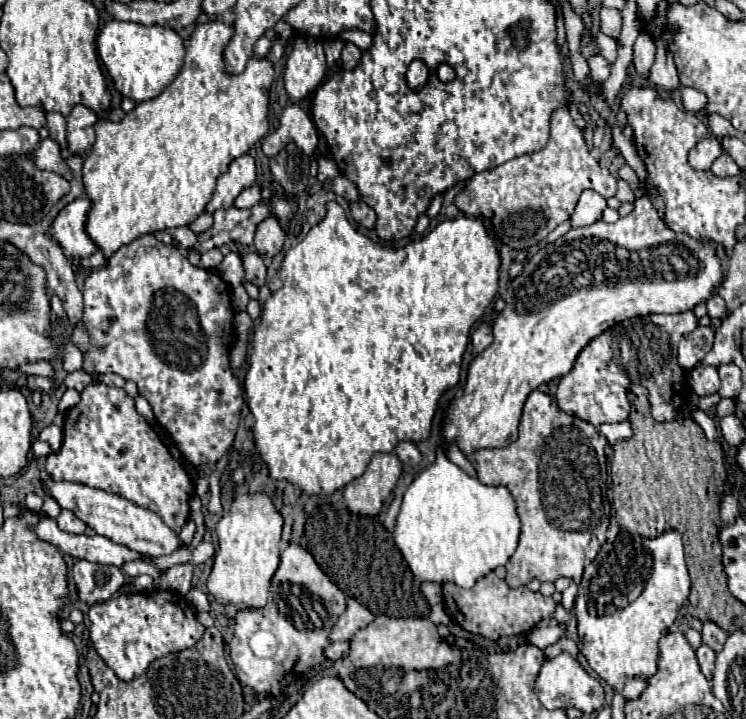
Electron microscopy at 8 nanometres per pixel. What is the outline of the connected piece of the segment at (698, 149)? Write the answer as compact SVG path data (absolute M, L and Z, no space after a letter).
M706 137L702 139L688 155L688 161L694 169L710 169L710 165L714 163L716 157L722 155L722 145L716 137Z

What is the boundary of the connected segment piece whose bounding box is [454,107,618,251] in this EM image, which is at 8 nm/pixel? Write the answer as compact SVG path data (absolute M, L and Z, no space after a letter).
M568 107L556 109L550 119L550 141L542 151L506 161L504 165L478 173L456 195L454 205L466 215L482 217L498 241L510 249L526 251L536 247L560 223L574 213L584 189L596 189L606 199L616 193L618 179L588 153L582 131L574 125Z

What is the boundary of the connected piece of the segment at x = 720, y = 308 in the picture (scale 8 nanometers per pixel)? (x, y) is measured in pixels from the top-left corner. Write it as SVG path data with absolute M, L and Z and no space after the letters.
M712 295L708 301L706 301L706 305L708 305L708 315L714 319L722 319L724 317L724 311L726 311L726 303L724 303L724 299L720 297L720 295Z

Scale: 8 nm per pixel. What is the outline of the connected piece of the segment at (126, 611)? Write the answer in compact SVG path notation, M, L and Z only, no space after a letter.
M138 593L138 595L116 595L104 603L90 607L88 631L96 653L104 663L122 679L134 681L146 673L152 661L180 649L194 647L202 635L204 625L198 623L196 613L184 603L182 607L168 597L168 593Z

